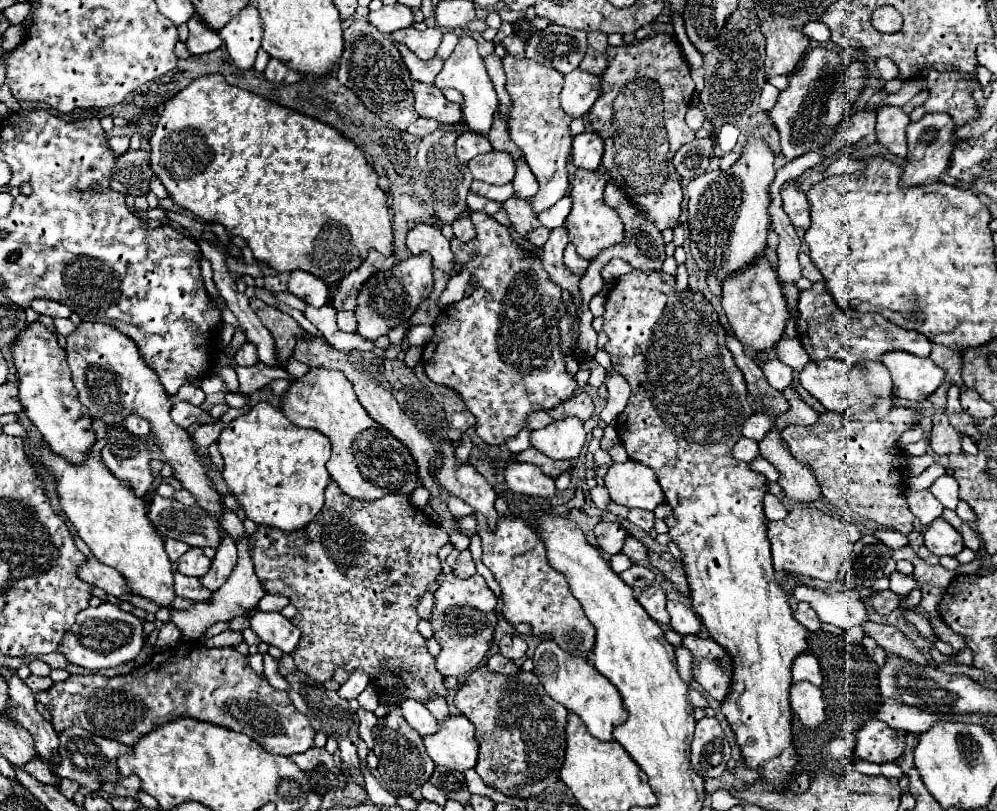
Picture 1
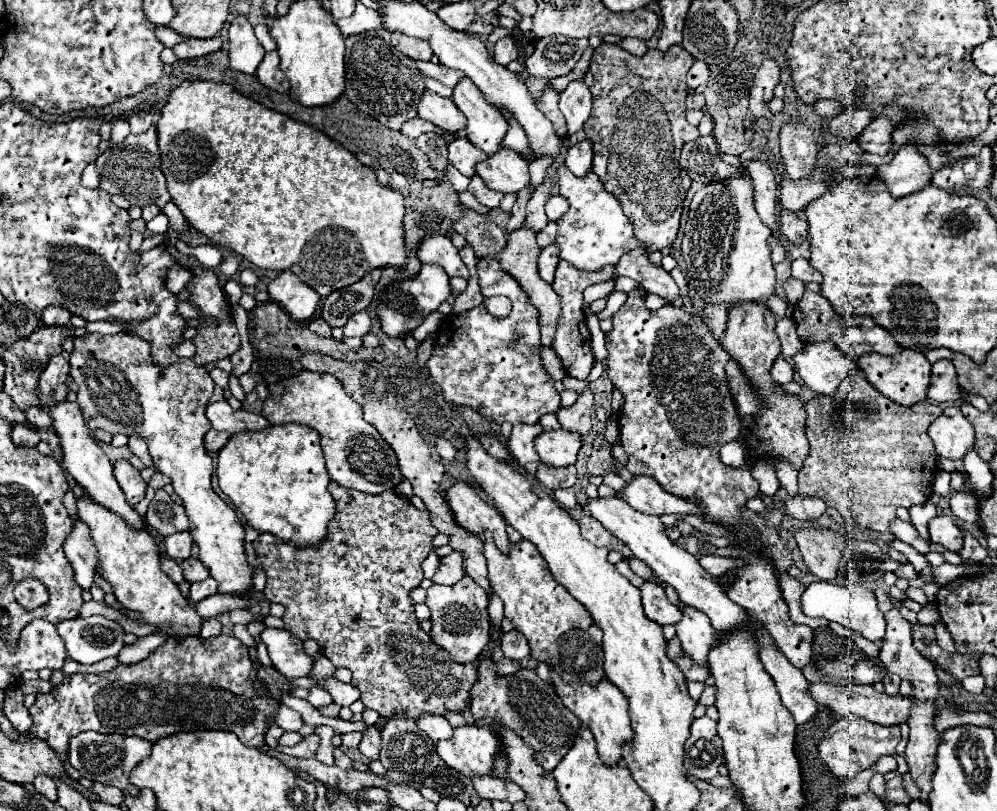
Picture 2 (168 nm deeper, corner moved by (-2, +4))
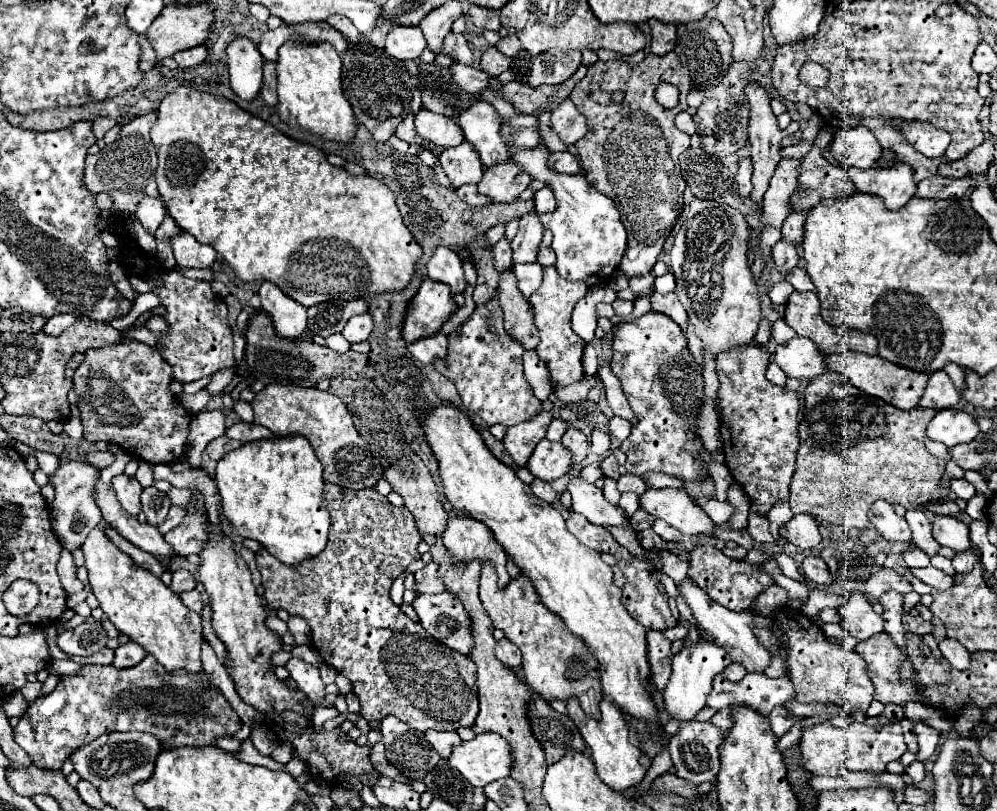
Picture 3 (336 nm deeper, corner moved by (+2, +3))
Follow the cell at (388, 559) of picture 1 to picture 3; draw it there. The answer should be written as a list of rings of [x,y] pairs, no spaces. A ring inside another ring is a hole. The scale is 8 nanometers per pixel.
[[[326,483],[324,487],[324,495],[326,495],[326,501],[328,501],[328,509],[330,509],[330,515],[332,519],[336,519],[336,527],[332,527],[330,531],[330,537],[328,537],[328,545],[322,553],[318,553],[316,557],[312,559],[306,559],[298,565],[282,565],[282,561],[278,561],[276,557],[272,557],[270,553],[266,553],[262,547],[260,551],[256,553],[256,563],[258,563],[258,571],[262,573],[262,585],[264,585],[264,599],[268,603],[270,609],[278,611],[278,609],[286,609],[290,615],[298,615],[298,617],[304,617],[306,623],[310,625],[310,637],[312,637],[312,645],[314,649],[320,651],[322,659],[332,665],[336,671],[344,673],[352,685],[354,685],[354,693],[356,697],[360,699],[360,711],[362,711],[362,717],[366,721],[382,721],[384,717],[388,715],[394,715],[398,719],[402,719],[404,723],[408,723],[410,727],[418,729],[418,731],[426,731],[426,729],[440,729],[440,731],[456,731],[458,727],[470,727],[474,725],[474,719],[478,715],[478,689],[476,689],[476,665],[470,657],[462,655],[462,653],[456,653],[452,651],[450,647],[442,645],[440,641],[434,641],[424,629],[420,623],[414,623],[402,609],[400,605],[392,603],[390,599],[390,587],[392,587],[392,581],[402,575],[408,565],[414,561],[414,559],[420,559],[420,553],[418,553],[418,543],[422,541],[422,535],[418,533],[416,529],[416,521],[412,517],[412,513],[406,509],[406,507],[394,507],[392,503],[388,503],[388,497],[380,495],[376,489],[360,489],[360,491],[354,491],[354,489],[342,489],[334,483]]]

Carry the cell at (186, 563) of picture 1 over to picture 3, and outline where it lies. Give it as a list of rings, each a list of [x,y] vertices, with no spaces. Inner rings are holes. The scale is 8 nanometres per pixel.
[[[176,569],[176,571],[172,573],[172,585],[170,585],[170,589],[172,589],[174,593],[190,591],[190,589],[194,589],[194,587],[196,587],[196,577],[194,577],[190,571],[186,571],[186,569]]]

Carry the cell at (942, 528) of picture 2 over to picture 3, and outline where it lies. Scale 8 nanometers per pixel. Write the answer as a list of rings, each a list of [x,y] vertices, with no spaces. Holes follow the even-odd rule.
[[[936,515],[932,521],[932,535],[940,545],[946,545],[954,551],[968,551],[972,547],[968,525],[958,521],[956,517]]]

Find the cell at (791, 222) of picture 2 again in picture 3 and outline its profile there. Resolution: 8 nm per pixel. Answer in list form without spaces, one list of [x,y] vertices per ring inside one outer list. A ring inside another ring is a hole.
[[[784,237],[774,245],[772,249],[772,259],[774,259],[774,265],[778,271],[782,271],[784,275],[794,269],[798,265],[798,251],[796,251],[796,245],[790,245],[790,241],[786,241]]]

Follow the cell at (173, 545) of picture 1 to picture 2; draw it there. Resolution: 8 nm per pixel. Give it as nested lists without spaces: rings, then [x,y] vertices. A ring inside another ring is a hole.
[[[178,532],[178,534],[170,534],[164,538],[166,554],[178,562],[182,562],[190,556],[192,544],[194,544],[194,540],[192,540],[190,532]]]

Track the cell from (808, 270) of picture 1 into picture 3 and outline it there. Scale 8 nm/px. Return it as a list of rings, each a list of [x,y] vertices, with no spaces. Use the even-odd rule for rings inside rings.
[[[796,267],[794,271],[790,271],[790,273],[786,275],[786,281],[792,283],[792,287],[794,287],[796,291],[814,291],[814,289],[816,289],[814,283],[810,281],[808,273],[806,273],[804,269],[800,269],[800,267]]]

